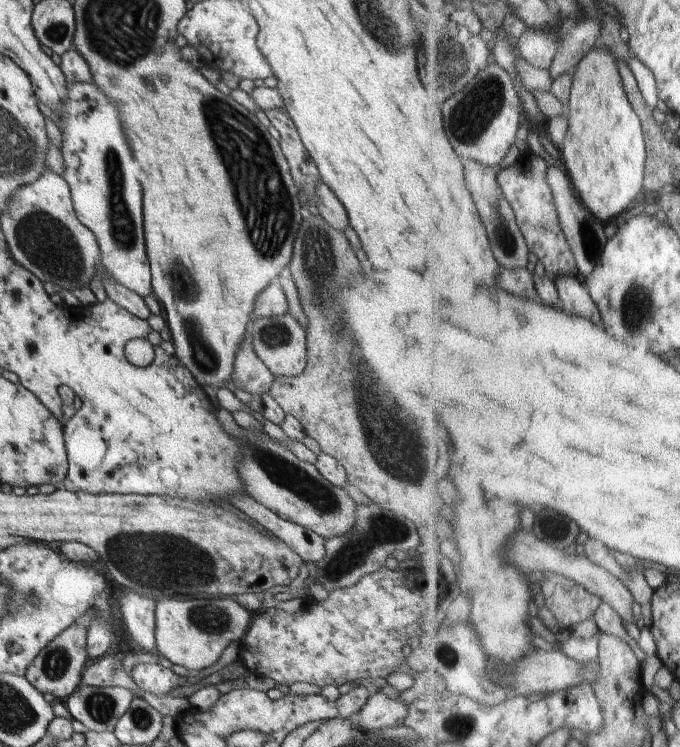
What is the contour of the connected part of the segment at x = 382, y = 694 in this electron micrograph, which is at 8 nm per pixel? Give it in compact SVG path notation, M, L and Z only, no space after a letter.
M380 690L352 718L353 728L358 731L384 731L400 727L406 719L407 706L399 698L399 694Z

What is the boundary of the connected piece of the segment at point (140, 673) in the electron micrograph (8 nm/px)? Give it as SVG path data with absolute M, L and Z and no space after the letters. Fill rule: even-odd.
M167 663L136 664L131 678L138 685L139 691L154 695L168 695L172 688L186 685L186 678L176 675Z

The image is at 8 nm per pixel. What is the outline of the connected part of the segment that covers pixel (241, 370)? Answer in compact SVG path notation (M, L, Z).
M250 330L247 336L246 342L241 345L240 351L236 354L235 372L232 381L237 389L248 393L269 393L275 377L255 354L251 344L252 336Z

